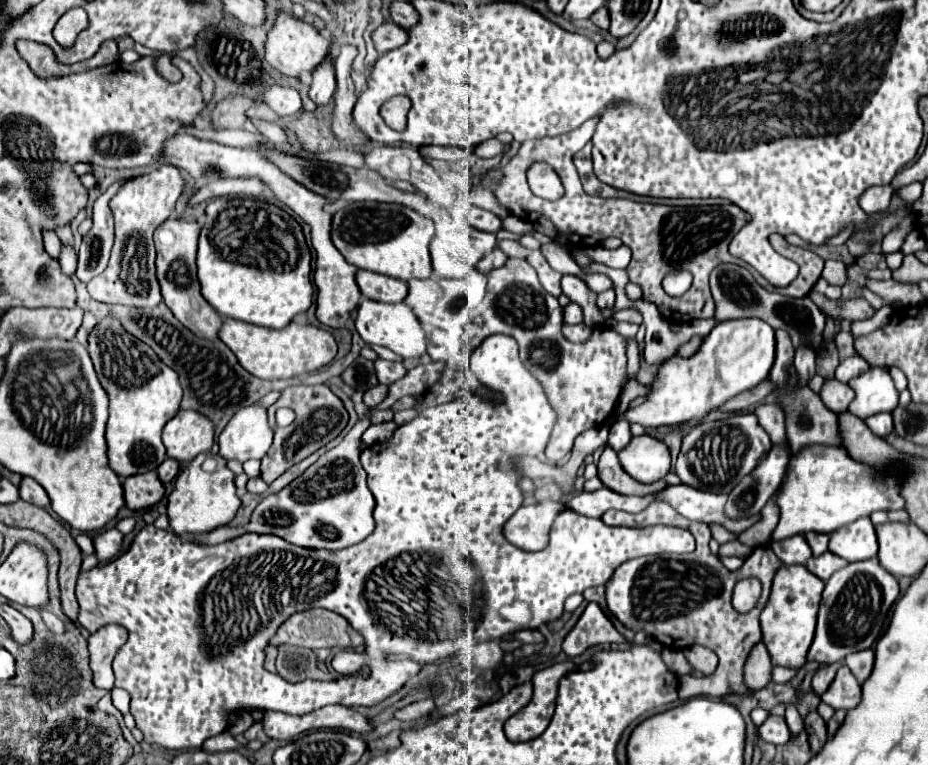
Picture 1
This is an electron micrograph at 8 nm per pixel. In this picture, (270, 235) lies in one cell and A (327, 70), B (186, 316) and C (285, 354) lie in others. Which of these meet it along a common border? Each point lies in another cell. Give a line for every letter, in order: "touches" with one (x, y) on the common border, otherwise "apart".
A: apart
B: touches (198, 278)
C: touches (257, 324)

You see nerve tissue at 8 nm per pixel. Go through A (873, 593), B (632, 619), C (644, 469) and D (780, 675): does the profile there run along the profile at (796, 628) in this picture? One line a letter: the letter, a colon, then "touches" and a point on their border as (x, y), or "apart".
A: touches (816, 622)
B: touches (766, 602)
C: apart
D: touches (785, 666)

